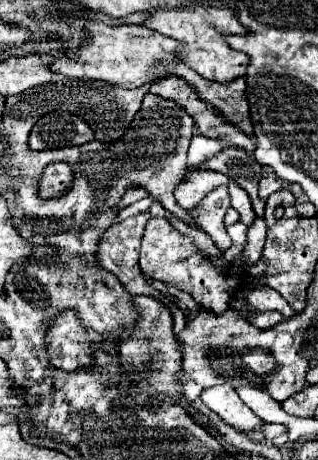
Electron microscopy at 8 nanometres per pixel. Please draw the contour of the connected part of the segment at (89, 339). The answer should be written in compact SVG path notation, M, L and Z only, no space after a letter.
M67 311L61 313L55 323L51 325L51 331L47 335L47 345L49 345L49 355L51 355L51 365L65 369L65 371L75 371L81 367L87 367L91 363L89 355L91 355L91 345L103 345L103 337L107 335L99 335L95 331L85 331L77 319L75 311Z

